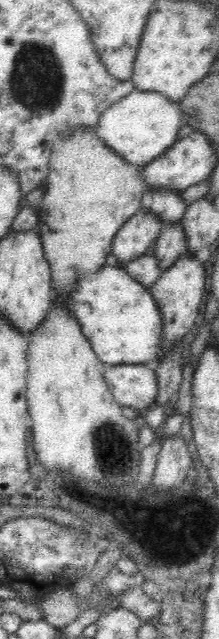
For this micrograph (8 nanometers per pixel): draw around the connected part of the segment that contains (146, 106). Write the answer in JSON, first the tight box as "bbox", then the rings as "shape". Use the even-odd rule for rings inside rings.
{"bbox":[95,88,183,166],"shape":[[[134,88],[103,111],[95,130],[97,138],[103,140],[106,147],[127,163],[141,166],[169,150],[169,147],[176,143],[175,134],[182,126],[182,121],[183,117],[177,102],[157,92]]]}

